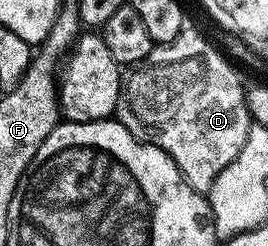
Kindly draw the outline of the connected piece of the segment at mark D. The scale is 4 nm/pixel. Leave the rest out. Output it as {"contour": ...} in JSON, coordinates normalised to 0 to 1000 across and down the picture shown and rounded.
{"contour":[[[683,114],[679,134],[623,183],[578,179],[563,215],[466,301],[433,484],[519,581],[597,598],[657,663],[724,780],[765,789],[821,695],[896,630],[896,598],[910,598],[910,565],[925,565],[940,496],[918,431],[918,362],[884,289],[813,220],[806,187],[769,171],[761,138],[709,114]]]}

